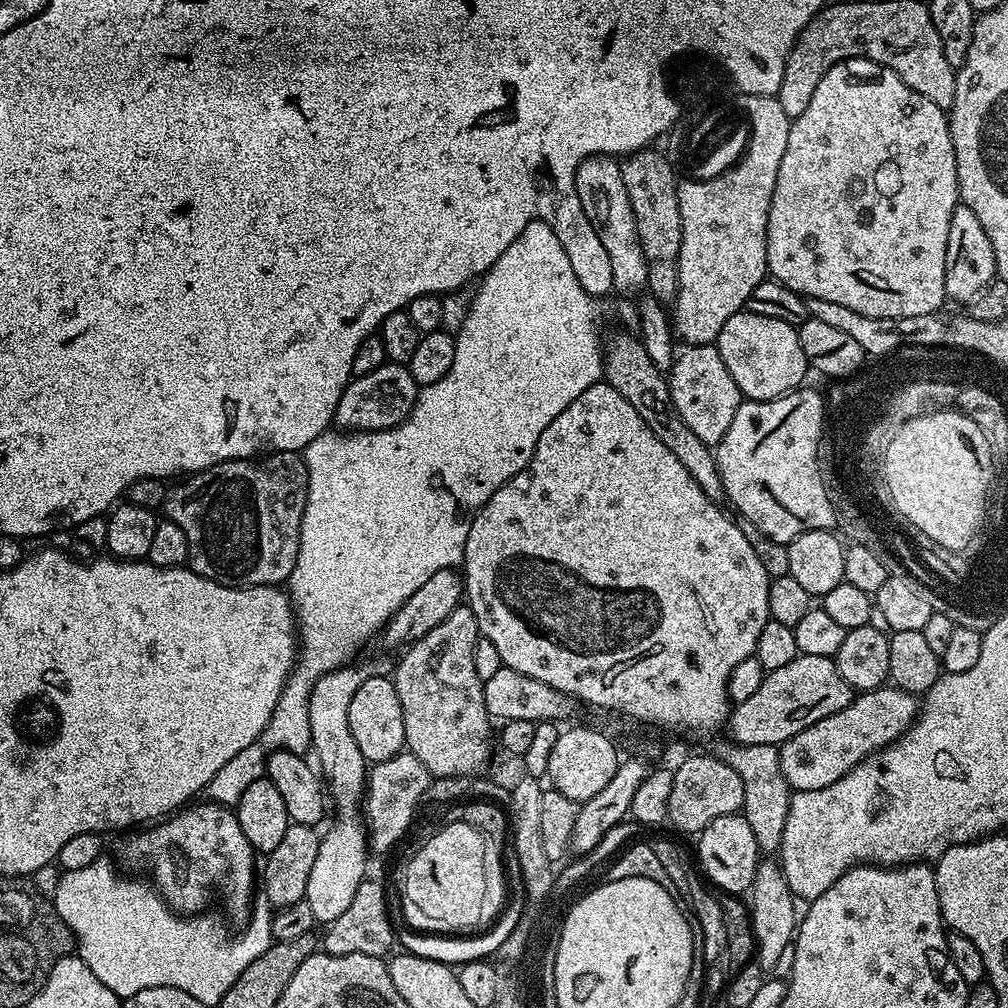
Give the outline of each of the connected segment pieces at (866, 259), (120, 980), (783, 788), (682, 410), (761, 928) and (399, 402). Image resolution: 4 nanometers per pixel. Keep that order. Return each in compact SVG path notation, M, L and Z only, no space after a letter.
M835 64L818 82L818 90L814 90L814 98L810 98L810 106L806 106L805 112L798 114L798 118L792 121L790 126L790 138L786 141L786 154L782 154L782 166L778 166L778 182L774 182L774 194L770 202L770 214L768 215L768 229L766 230L766 258L768 259L768 276L777 280L782 286L794 290L798 295L805 298L823 298L829 302L838 302L838 306L846 306L850 310L858 310L858 314L866 314L870 318L886 318L897 320L898 318L914 318L922 314L940 312L943 304L946 304L944 295L944 283L946 282L946 242L950 238L950 218L954 214L956 205L961 203L960 187L958 186L958 166L954 154L954 142L950 138L950 126L945 109L934 106L930 98L922 98L918 90L910 90L902 78L898 78L893 72L884 70L873 80L855 80L847 72L844 64Z
M101 858L90 862L90 866L82 866L82 870L61 871L56 893L51 894L50 901L58 918L62 918L62 922L66 922L72 931L80 959L90 966L90 970L94 970L98 982L114 990L116 996L127 998L138 994L138 990L170 986L174 990L186 990L190 998L198 998L198 1002L206 1006L214 1006L224 997L226 990L234 986L238 974L242 974L242 970L246 970L254 958L261 956L264 949L272 947L273 913L267 907L257 907L251 913L252 925L248 933L241 940L235 940L218 917L196 914L191 918L181 918L169 908L163 896L147 879L133 878L131 875L116 877L117 865L113 864L107 858Z
M732 742L729 745L729 748L722 752L722 758L737 771L738 778L742 778L744 791L742 814L746 822L750 822L750 830L754 830L754 838L761 853L775 853L782 842L782 830L786 830L786 814L793 794L782 774L780 749L774 744L746 746Z
M715 343L693 344L683 350L673 360L672 371L667 375L672 401L682 422L690 426L697 438L710 446L718 445L726 430L730 430L730 422L734 422L734 414L742 403L740 391L734 378L730 378L730 370L726 370L726 362L722 362Z
M772 858L761 859L756 867L754 882L750 889L750 915L752 918L752 937L756 940L755 963L765 970L776 968L780 959L793 947L798 927L797 897L793 896L784 877L785 869Z
M386 362L370 374L362 374L348 381L336 407L335 427L340 430L377 432L398 426L412 412L418 385L402 364Z

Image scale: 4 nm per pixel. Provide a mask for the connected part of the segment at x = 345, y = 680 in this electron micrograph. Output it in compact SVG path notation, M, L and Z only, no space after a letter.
M345 665L324 673L308 696L311 751L318 758L317 765L327 784L329 797L331 801L333 798L338 808L332 830L321 835L318 855L314 858L304 895L304 903L311 910L313 919L322 924L332 923L350 906L358 886L366 879L366 864L370 857L370 837L360 813L367 789L368 763L350 731L349 720L351 699L365 678L363 670L356 667Z

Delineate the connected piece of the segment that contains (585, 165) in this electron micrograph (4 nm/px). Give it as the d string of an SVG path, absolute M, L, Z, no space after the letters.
M611 156L586 158L576 171L576 193L588 224L594 226L594 234L598 234L598 242L602 242L610 258L610 270L614 270L613 289L620 291L621 297L635 297L647 285L648 267L634 222L634 210L630 210L630 194L626 194L626 182L622 182L620 164Z

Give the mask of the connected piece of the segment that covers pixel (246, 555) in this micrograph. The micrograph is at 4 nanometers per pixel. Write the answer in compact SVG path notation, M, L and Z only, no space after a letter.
M273 452L263 457L264 464L256 458L247 460L227 460L221 464L210 466L201 472L191 473L187 478L181 479L177 488L169 487L167 496L162 505L162 512L167 519L174 521L186 534L188 543L188 564L193 572L199 576L210 578L219 584L233 586L251 586L253 584L283 585L288 575L294 570L294 562L298 558L298 546L300 545L300 527L302 526L302 514L308 497L308 467L304 464L303 455L295 452Z

